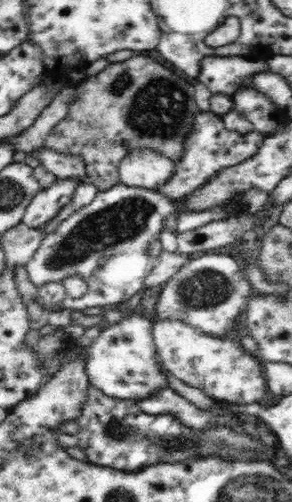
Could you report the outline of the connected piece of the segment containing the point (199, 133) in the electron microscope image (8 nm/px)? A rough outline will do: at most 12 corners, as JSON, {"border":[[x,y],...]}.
{"border":[[195,115],[176,169],[158,191],[182,206],[223,168],[259,151],[267,135]]}

